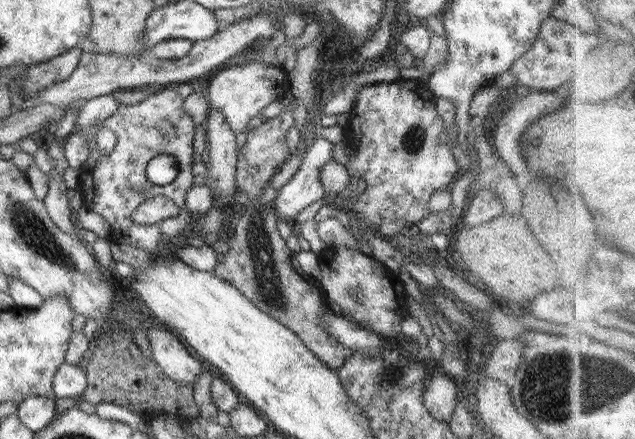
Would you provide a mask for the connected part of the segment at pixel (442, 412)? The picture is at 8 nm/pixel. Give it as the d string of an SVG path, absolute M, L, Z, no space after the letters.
M438 375L424 387L423 404L432 417L447 422L457 408L457 388L452 376Z

